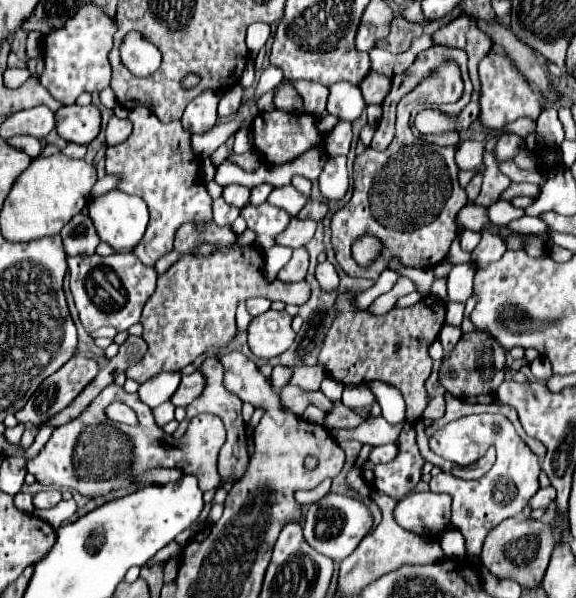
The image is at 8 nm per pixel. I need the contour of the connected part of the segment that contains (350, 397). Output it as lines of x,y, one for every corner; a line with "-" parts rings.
358,385
358,387
344,387
344,395
342,395
342,403
350,409
360,409
360,407
370,407
374,405
374,397
370,393
366,393
366,385

